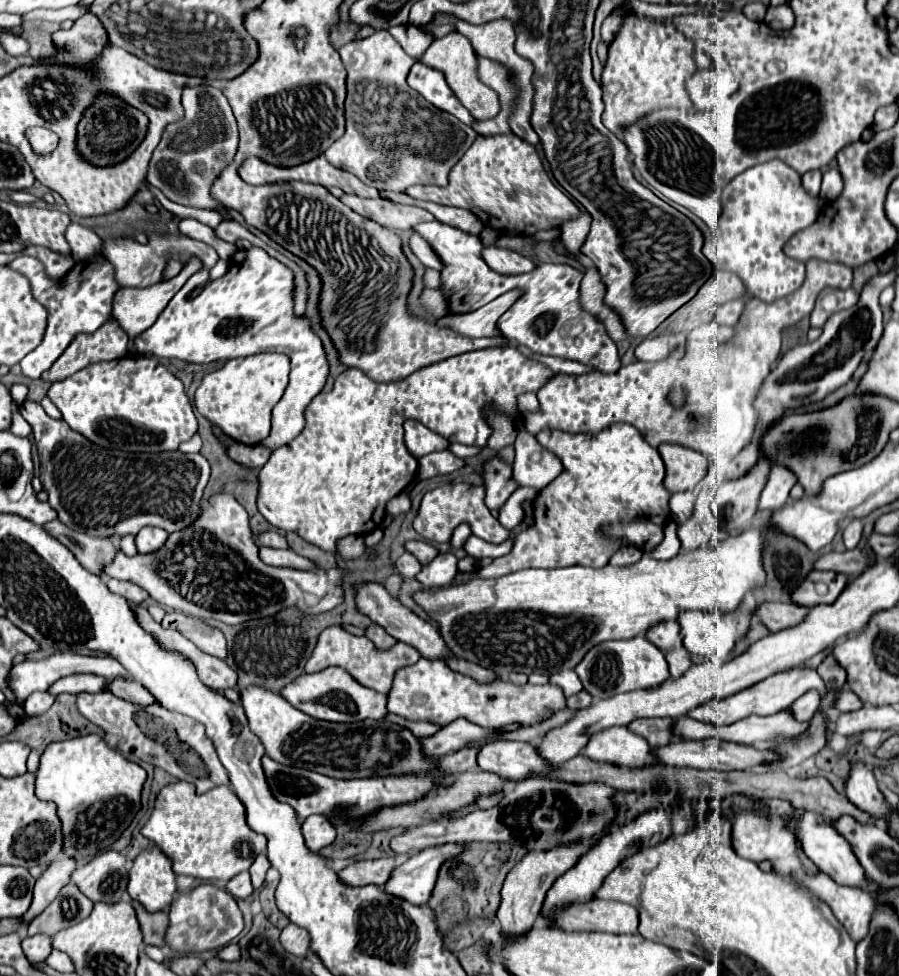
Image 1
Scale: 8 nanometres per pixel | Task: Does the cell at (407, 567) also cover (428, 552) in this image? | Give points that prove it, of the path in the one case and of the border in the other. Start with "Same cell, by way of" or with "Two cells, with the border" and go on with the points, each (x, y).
Two cells, with the border (405, 552), (414, 555), (418, 559), (419, 563), (421, 563), (421, 565), (423, 566)

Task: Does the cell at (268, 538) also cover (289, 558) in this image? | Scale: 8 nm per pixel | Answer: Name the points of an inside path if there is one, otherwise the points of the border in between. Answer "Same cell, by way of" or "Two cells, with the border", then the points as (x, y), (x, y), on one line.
Two cells, with the border (259, 546), (271, 547), (276, 549), (289, 548)

